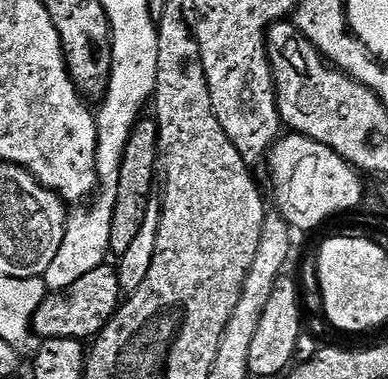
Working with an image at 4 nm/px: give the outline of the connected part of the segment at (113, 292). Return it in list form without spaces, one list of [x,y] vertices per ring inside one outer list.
[[[99,266],[63,291],[48,294],[32,316],[34,334],[39,334],[43,341],[53,338],[87,341],[98,335],[121,306],[119,272],[114,266],[109,266]]]

